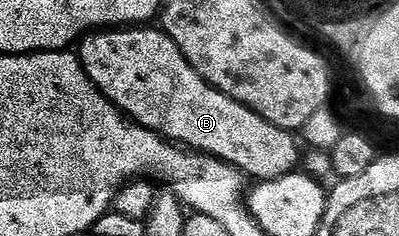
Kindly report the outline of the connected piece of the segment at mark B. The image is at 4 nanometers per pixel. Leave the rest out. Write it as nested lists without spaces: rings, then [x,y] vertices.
[[[134,25],[124,29],[98,29],[92,33],[86,34],[80,40],[79,58],[83,69],[87,73],[87,77],[93,84],[97,86],[97,90],[110,99],[111,102],[121,111],[121,114],[128,117],[132,122],[145,127],[148,131],[153,131],[157,135],[161,135],[170,143],[176,143],[188,150],[198,152],[203,155],[214,155],[216,159],[222,159],[224,163],[230,163],[232,167],[236,167],[238,171],[244,173],[250,180],[264,181],[267,179],[278,179],[284,175],[294,174],[298,170],[297,167],[297,143],[294,132],[284,131],[275,125],[271,125],[271,121],[267,121],[263,117],[256,115],[251,109],[247,109],[247,105],[243,105],[239,101],[235,101],[231,97],[227,97],[219,89],[215,89],[203,77],[199,77],[199,73],[195,73],[195,69],[183,57],[183,53],[175,45],[175,41],[171,41],[171,37],[167,37],[164,31],[153,25]]]

